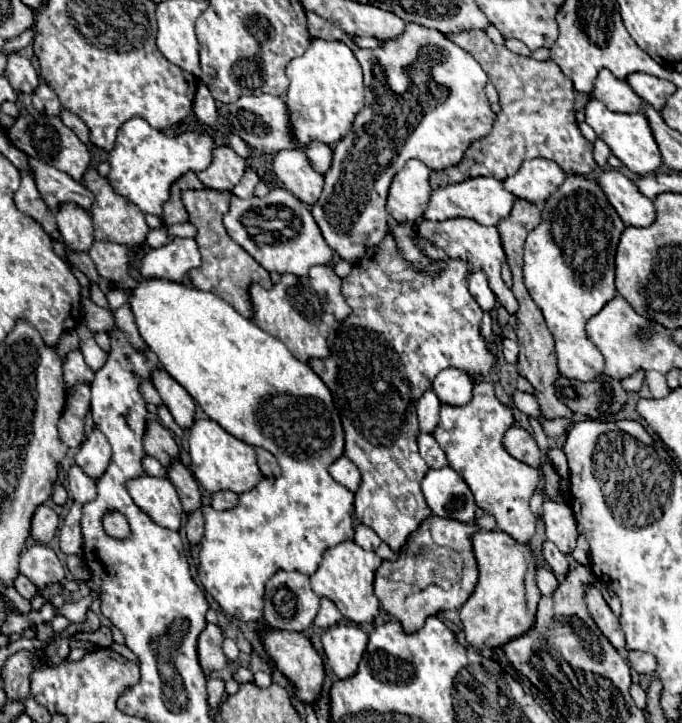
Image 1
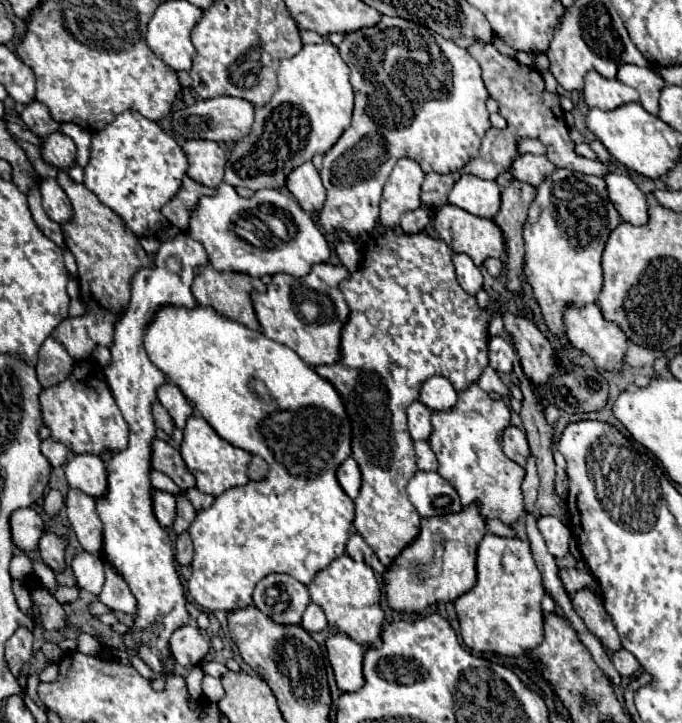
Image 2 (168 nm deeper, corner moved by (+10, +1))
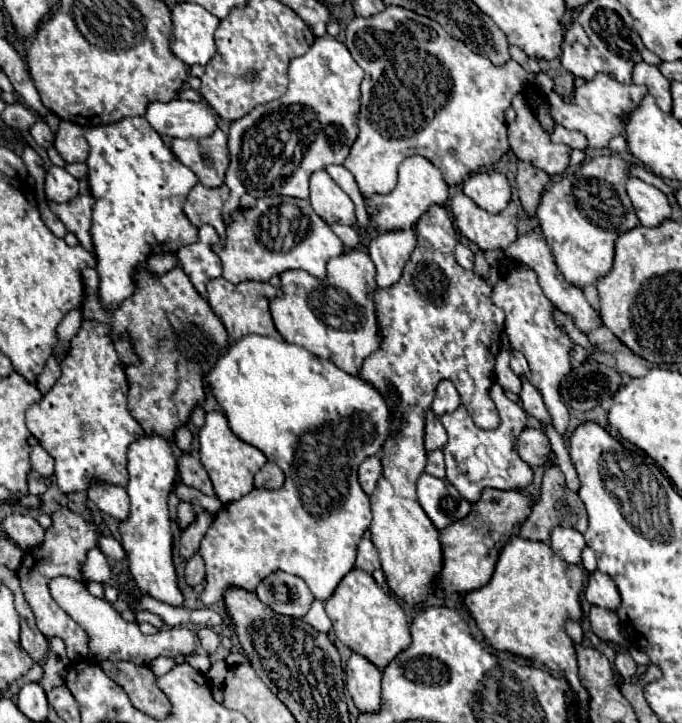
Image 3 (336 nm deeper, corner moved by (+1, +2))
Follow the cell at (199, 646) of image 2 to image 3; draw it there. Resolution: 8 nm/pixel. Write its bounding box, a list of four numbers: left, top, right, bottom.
[49,576,195,664]

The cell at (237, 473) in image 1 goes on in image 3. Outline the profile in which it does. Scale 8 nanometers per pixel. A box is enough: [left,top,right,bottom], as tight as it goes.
[199,412,267,504]

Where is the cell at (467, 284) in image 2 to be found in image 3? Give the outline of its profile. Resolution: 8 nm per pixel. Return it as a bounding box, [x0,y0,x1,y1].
[455,244,475,270]

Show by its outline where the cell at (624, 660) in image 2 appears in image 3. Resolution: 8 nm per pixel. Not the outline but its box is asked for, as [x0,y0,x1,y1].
[615,652,637,680]

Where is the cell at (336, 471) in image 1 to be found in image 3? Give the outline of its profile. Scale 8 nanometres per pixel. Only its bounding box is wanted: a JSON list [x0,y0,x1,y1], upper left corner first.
[359,456,381,494]

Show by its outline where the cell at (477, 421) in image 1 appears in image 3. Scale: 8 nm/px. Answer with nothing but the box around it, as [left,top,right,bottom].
[439,382,533,504]

